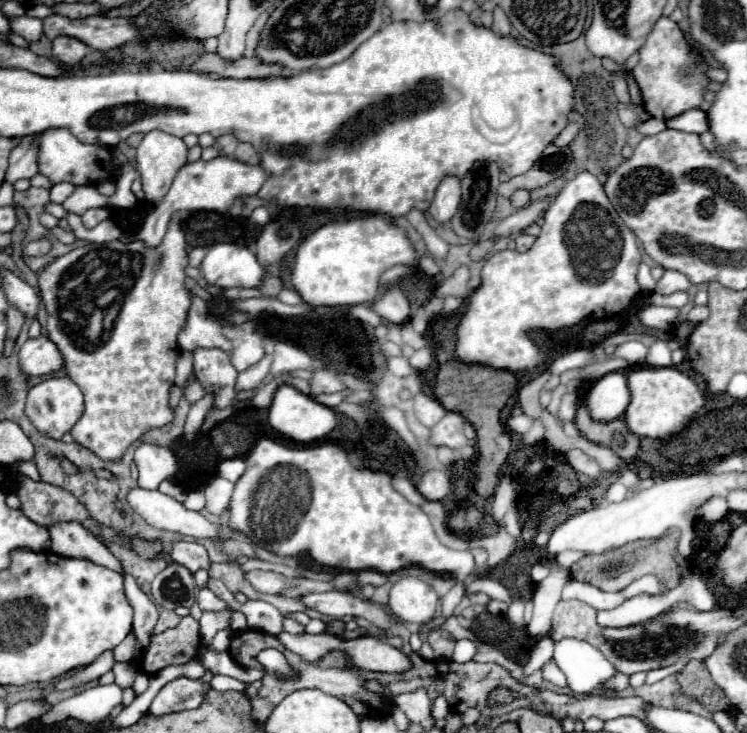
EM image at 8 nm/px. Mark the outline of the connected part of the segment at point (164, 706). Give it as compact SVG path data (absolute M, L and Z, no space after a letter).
M207 671L203 681L191 681L187 677L175 679L171 683L167 683L153 699L149 713L155 717L167 715L167 713L175 713L175 711L185 711L185 709L197 709L205 697L205 693L209 691L207 681L213 675Z

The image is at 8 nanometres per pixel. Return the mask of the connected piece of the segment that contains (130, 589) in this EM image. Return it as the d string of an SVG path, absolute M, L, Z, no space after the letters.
M125 575L125 595L135 611L133 615L133 631L137 635L137 653L135 657L139 657L139 653L149 645L151 639L151 629L157 623L157 607L151 603L151 599L139 589L137 581L131 575Z

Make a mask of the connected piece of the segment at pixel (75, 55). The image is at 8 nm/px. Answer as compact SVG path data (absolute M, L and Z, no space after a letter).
M57 37L53 39L51 53L63 65L79 65L87 53L87 45L73 37Z

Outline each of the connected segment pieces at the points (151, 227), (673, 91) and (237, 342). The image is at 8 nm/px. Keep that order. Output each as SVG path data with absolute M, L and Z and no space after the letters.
M215 157L213 161L195 161L191 165L183 165L181 171L175 175L175 181L165 195L165 199L147 215L141 231L137 233L137 239L145 241L147 247L155 247L161 243L165 235L165 227L169 223L169 217L175 211L217 211L225 213L237 197L253 197L259 193L261 185L267 181L265 169L261 165L247 165L235 157Z
M661 17L649 33L645 45L639 49L639 63L635 65L631 75L641 87L645 111L655 119L667 121L703 103L705 85L709 83L709 77L705 75L707 69L709 67L705 65L705 61L701 61L687 45L679 25L669 17Z
M191 293L191 307L189 307L189 313L187 313L187 321L181 329L181 333L177 335L177 343L179 343L181 351L193 351L197 347L219 347L219 349L229 351L233 347L231 355L233 355L233 365L235 365L237 371L249 369L265 353L263 351L263 335L255 331L253 321L247 313L231 313L231 315L225 315L225 317L213 317L209 313L207 303L193 293Z

